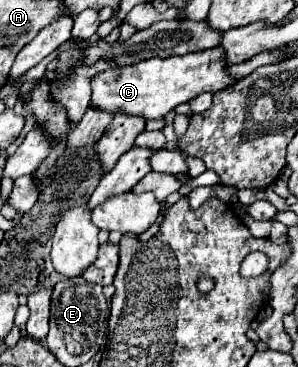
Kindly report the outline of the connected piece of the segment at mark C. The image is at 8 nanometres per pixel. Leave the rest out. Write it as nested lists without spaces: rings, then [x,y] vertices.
[[[220,47],[198,53],[186,53],[182,57],[152,57],[130,67],[114,67],[92,77],[92,101],[90,107],[104,109],[108,113],[128,113],[144,119],[162,119],[170,109],[180,103],[188,103],[204,91],[220,91],[234,83],[226,73],[224,51]]]

